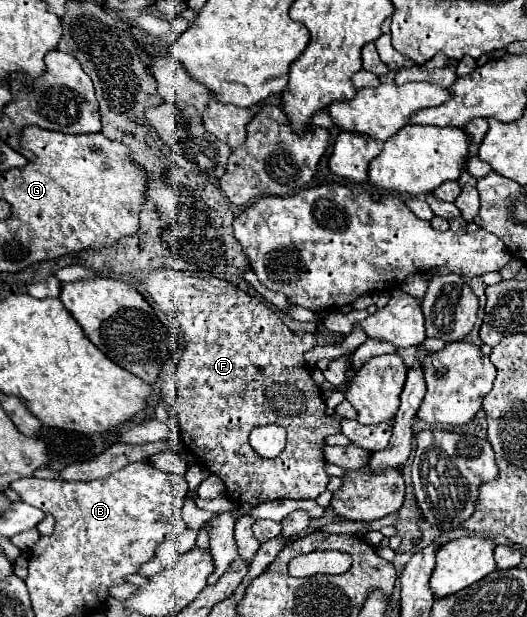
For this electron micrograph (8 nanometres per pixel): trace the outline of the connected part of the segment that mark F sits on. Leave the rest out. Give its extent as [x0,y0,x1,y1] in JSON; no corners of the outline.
[157,273,341,505]

